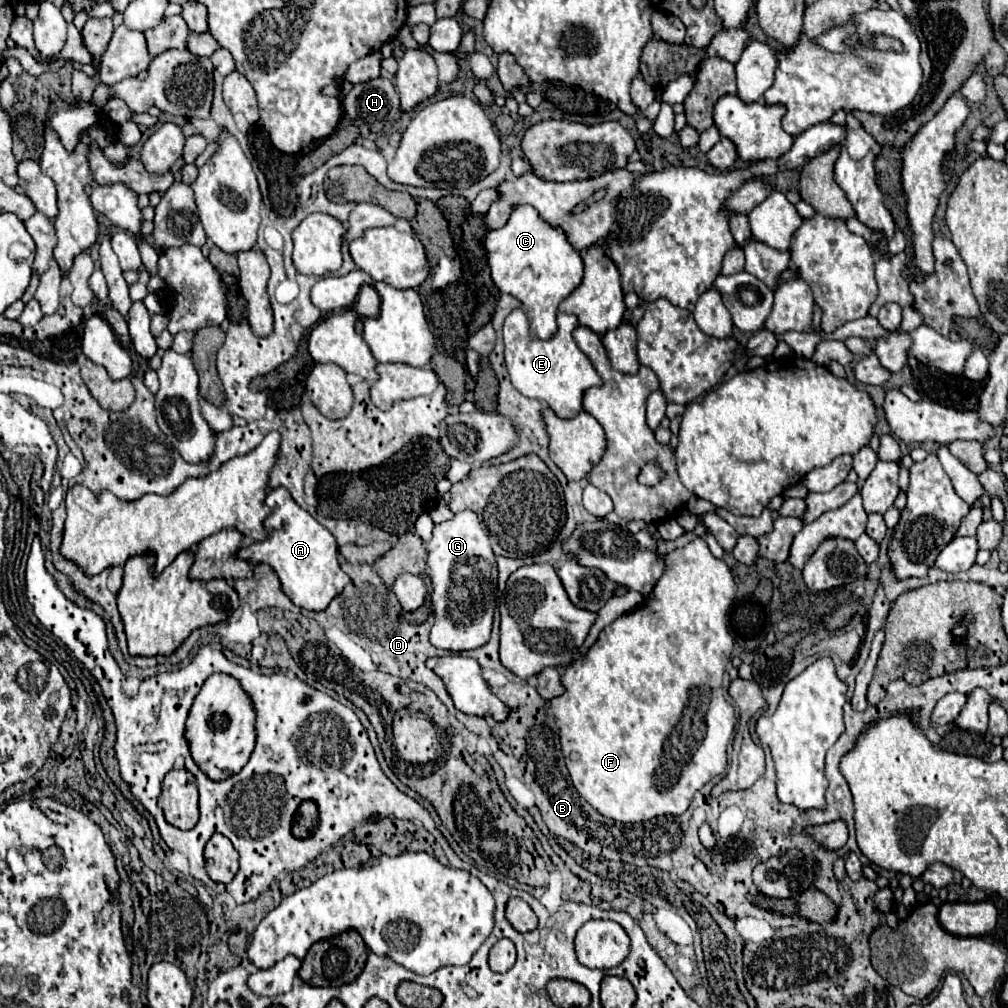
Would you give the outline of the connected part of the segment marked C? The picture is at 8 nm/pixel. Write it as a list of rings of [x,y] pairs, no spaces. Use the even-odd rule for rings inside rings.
[[[514,206],[508,222],[498,230],[488,230],[482,244],[486,248],[488,266],[490,266],[492,280],[498,286],[498,290],[518,298],[522,302],[522,306],[526,308],[524,312],[528,314],[532,336],[540,338],[540,340],[548,340],[556,332],[556,310],[558,310],[560,300],[564,300],[582,282],[584,266],[582,266],[580,254],[564,238],[564,232],[560,228],[554,228],[548,222],[544,222],[532,206]]]

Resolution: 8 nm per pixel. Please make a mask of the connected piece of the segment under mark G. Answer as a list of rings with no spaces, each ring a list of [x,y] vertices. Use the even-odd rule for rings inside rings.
[[[462,510],[452,520],[436,524],[432,530],[432,538],[426,542],[426,552],[428,552],[426,576],[430,578],[432,584],[430,602],[434,614],[430,644],[438,650],[452,650],[452,652],[464,652],[464,650],[474,650],[484,646],[490,638],[490,628],[492,628],[498,570],[496,570],[496,556],[490,548],[490,540],[486,532],[480,526],[478,516],[472,514],[472,510]]]

